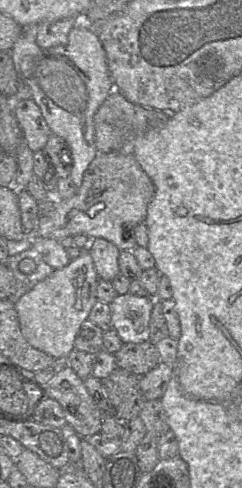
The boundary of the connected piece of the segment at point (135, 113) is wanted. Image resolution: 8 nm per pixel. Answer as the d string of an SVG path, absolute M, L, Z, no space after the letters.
M113 91L98 108L94 116L95 145L98 153L108 153L124 149L124 145L134 135L163 126L170 118L171 113L146 108L128 101L118 91Z

